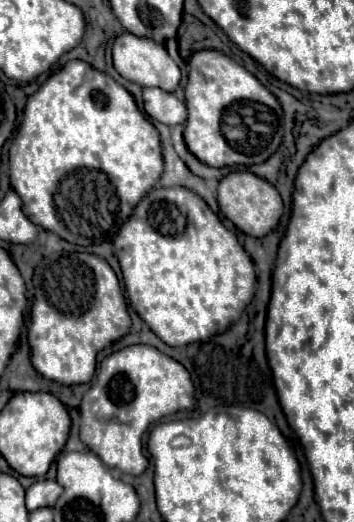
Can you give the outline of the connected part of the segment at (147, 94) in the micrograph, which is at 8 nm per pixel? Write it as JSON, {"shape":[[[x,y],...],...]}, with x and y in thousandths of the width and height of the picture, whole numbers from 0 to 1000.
{"shape":[[[404,169],[404,195],[410,215],[466,241],[500,241],[528,230],[523,199],[483,176],[460,176],[455,169]]]}

